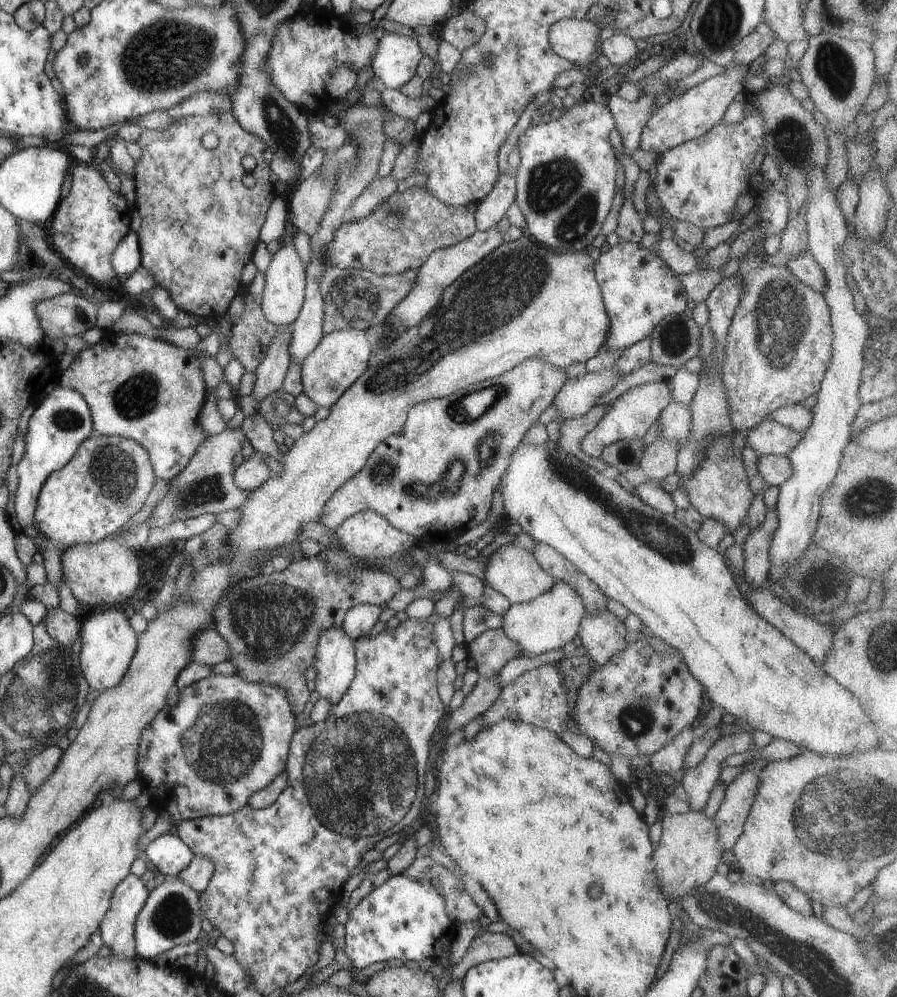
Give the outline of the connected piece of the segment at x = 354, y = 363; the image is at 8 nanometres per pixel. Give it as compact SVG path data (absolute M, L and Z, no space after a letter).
M345 328L325 335L317 347L301 362L303 391L317 406L332 406L366 372L368 359L375 349L368 331Z

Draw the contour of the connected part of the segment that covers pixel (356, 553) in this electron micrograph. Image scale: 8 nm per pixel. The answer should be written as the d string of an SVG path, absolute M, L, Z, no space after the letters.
M373 510L357 512L347 518L336 530L341 546L349 555L358 559L372 559L373 557L388 558L394 554L404 554L410 547L416 545L411 534L402 532L388 522L380 513Z

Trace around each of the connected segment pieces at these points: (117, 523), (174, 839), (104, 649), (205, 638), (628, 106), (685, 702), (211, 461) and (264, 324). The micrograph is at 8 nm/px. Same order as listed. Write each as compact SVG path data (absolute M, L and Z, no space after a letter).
M120 435L90 436L80 443L70 462L52 471L46 478L37 500L34 526L42 535L59 540L68 547L110 538L144 506L156 479L149 452L139 442Z
M168 832L147 844L143 857L150 859L164 876L173 878L180 874L195 856L192 849L175 832Z
M111 609L90 616L81 625L81 669L91 690L104 692L116 686L126 674L137 649L138 633L132 629L129 618L120 610Z
M212 627L195 634L191 650L191 662L209 667L229 660L230 647L224 638Z
M643 93L635 101L623 99L618 94L602 95L607 107L616 119L615 128L620 132L624 152L631 155L638 149L641 132L652 116L655 97Z
M643 634L636 642L629 644L622 652L613 654L604 666L597 668L588 678L587 681L580 687L575 702L576 708L572 718L579 726L581 734L584 734L586 738L590 738L593 742L593 746L601 748L608 756L615 754L620 756L626 756L632 758L634 756L640 756L640 754L653 755L657 750L660 750L664 745L672 742L674 737L686 727L692 726L696 717L699 715L702 708L702 697L704 694L703 684L691 674L685 658L680 650L675 649L673 646L662 642L660 638L654 636L646 636Z
M241 427L237 430L226 429L220 434L206 437L188 464L168 481L168 493L157 502L147 520L150 530L161 529L176 521L185 521L204 513L217 515L228 509L240 508L248 500L250 492L242 490L234 482L232 459L240 452L244 439L247 438Z
M257 274L247 284L243 313L230 328L228 349L244 365L246 373L254 373L266 358L270 343L278 332L278 327L269 323L262 312L265 282L265 275Z

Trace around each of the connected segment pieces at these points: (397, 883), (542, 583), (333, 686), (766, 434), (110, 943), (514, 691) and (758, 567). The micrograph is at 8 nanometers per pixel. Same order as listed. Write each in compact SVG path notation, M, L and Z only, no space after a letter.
M406 874L392 875L385 883L371 890L349 914L344 925L346 942L343 950L358 969L377 962L417 964L426 958L438 960L442 952L451 946L455 927L453 920L445 912L444 897L436 885L433 886L428 879L415 879Z
M514 543L505 544L494 549L492 555L485 560L484 580L490 583L500 594L509 598L511 603L530 602L533 598L553 589L553 579L536 560L532 551Z
M342 627L326 629L320 635L313 664L317 670L315 686L318 694L327 698L331 706L340 702L350 688L356 674L356 663L354 641L342 630Z
M766 417L749 430L745 446L752 448L758 456L787 456L803 434Z
M130 873L114 889L113 897L98 934L111 950L109 956L129 959L136 956L135 923L140 909L148 898L149 890L142 879Z
M556 662L540 666L506 685L498 695L496 702L482 715L485 723L481 730L502 719L520 721L556 734L566 730L564 722L570 718L567 716L568 700L557 666Z
M767 508L765 520L759 527L749 532L743 542L745 566L744 578L751 587L767 585L767 575L771 568L770 545L779 525L777 512Z

